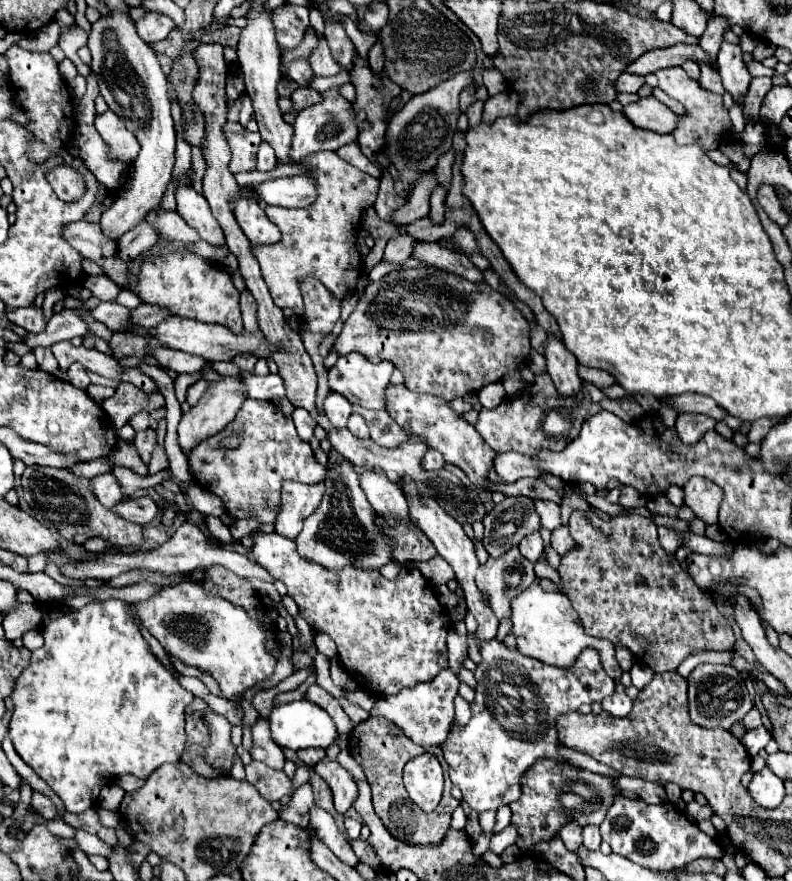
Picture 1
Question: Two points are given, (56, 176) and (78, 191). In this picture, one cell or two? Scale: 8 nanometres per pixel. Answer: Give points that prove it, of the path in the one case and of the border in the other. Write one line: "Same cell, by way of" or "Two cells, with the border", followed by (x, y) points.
Same cell, by way of (67, 183)

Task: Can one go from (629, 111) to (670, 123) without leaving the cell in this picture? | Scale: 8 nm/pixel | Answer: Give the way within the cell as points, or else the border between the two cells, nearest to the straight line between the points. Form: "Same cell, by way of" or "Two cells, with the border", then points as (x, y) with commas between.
Same cell, by way of (650, 112)

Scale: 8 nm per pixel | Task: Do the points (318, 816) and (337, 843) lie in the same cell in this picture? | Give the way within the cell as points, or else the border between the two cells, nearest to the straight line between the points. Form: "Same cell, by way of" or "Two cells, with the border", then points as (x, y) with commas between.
Same cell, by way of (327, 831)

